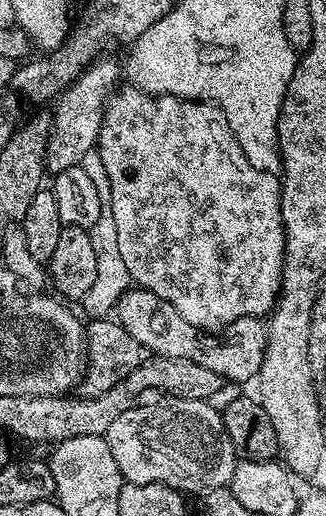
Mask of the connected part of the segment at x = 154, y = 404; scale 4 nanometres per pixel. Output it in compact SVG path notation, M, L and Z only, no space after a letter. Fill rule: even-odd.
M167 396L164 400L154 400L147 406L139 406L135 410L127 410L127 414L119 414L119 418L115 418L115 422L111 422L111 426L107 426L105 431L105 441L107 446L111 446L111 455L115 458L115 466L119 466L121 471L121 479L126 484L165 484L168 488L174 489L182 494L190 494L189 492L198 492L204 494L212 492L214 488L224 488L232 485L233 475L239 463L238 452L232 444L228 432L224 428L222 413L208 400L188 400L187 398L175 398Z

